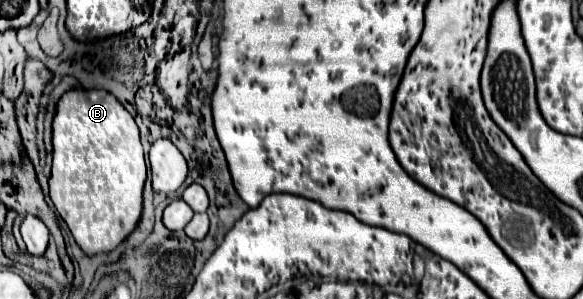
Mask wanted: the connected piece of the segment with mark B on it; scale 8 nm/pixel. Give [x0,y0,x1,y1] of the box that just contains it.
[50,90,146,256]

